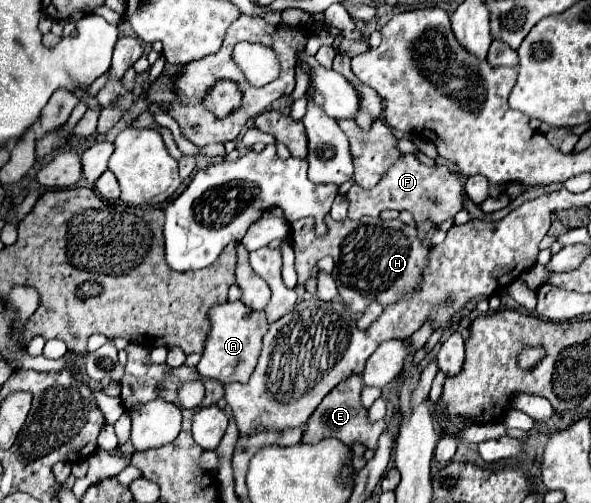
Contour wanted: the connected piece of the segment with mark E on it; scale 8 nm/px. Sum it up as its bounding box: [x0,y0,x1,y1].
[303,375,385,449]

